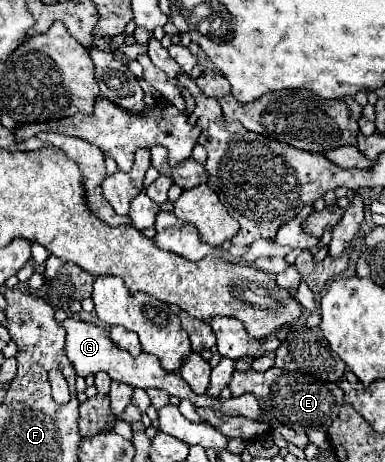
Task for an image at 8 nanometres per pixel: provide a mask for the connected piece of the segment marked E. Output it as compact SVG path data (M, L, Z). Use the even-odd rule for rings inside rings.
M272 366L266 372L236 370L228 388L230 388L232 396L240 396L246 392L254 394L260 408L264 412L268 412L272 418L280 420L282 424L290 426L296 432L306 432L310 428L326 430L330 426L330 422L338 416L338 408L344 404L344 394L338 384L340 382L320 380L320 378L300 372L300 370L282 370L282 368Z

